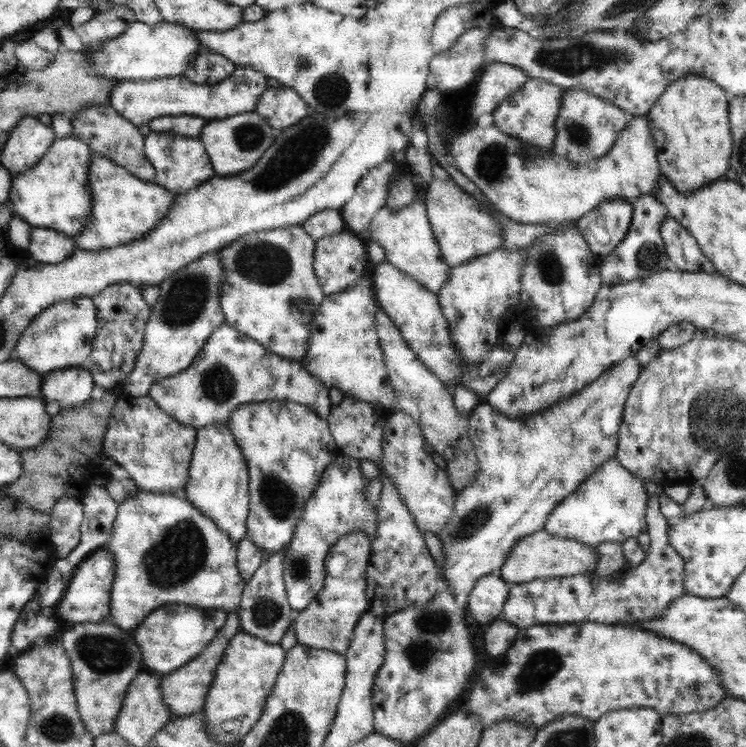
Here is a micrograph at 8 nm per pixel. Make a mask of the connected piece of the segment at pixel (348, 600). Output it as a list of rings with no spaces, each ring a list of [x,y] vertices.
[[[356,529],[340,537],[328,550],[324,560],[326,578],[324,586],[314,595],[310,604],[299,611],[293,622],[297,642],[345,656],[353,630],[362,614],[367,611],[366,573],[372,552],[372,541],[364,529]]]

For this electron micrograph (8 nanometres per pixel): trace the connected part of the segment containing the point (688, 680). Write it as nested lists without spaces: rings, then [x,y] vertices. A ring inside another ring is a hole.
[[[592,621],[574,624],[548,622],[546,624],[538,624],[536,626],[518,629],[514,644],[512,644],[504,654],[492,658],[492,660],[488,662],[488,666],[484,666],[484,668],[480,670],[478,680],[472,684],[472,690],[470,690],[470,694],[468,694],[468,700],[466,700],[463,710],[471,713],[484,725],[483,729],[489,728],[490,725],[496,725],[501,721],[509,721],[516,725],[532,726],[532,729],[538,731],[540,728],[543,728],[544,725],[548,725],[550,722],[556,721],[559,717],[565,715],[579,717],[596,723],[607,713],[632,707],[651,708],[662,716],[666,714],[676,714],[680,716],[691,714],[692,712],[703,712],[704,710],[711,710],[711,708],[716,707],[726,696],[729,696],[729,693],[720,686],[716,670],[714,670],[704,658],[700,658],[700,654],[696,654],[696,652],[690,650],[688,646],[680,644],[680,642],[668,640],[668,638],[664,638],[664,636],[656,636],[656,634],[652,634],[652,632],[644,632],[644,630],[640,630],[640,628],[636,628],[636,626],[633,625],[605,625],[604,623]]]

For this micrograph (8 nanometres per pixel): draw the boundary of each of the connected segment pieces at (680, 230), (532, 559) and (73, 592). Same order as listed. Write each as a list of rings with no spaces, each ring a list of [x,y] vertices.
[[[670,216],[666,217],[661,223],[660,233],[671,269],[686,272],[717,273],[712,262],[698,247],[697,241],[676,219]]]
[[[542,529],[524,537],[512,551],[500,567],[500,576],[508,583],[530,582],[534,579],[548,577],[563,577],[576,574],[590,574],[596,570],[596,547],[548,534]]]
[[[106,548],[99,549],[84,559],[74,571],[63,597],[55,606],[55,616],[66,626],[71,624],[98,624],[111,620],[111,590],[114,580],[114,558]]]

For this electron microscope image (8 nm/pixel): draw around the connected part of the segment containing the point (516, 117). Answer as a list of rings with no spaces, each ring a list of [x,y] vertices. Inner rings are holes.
[[[528,79],[520,90],[506,97],[494,108],[493,125],[502,132],[518,138],[533,149],[552,150],[556,140],[556,116],[562,108],[564,89],[540,79]]]

